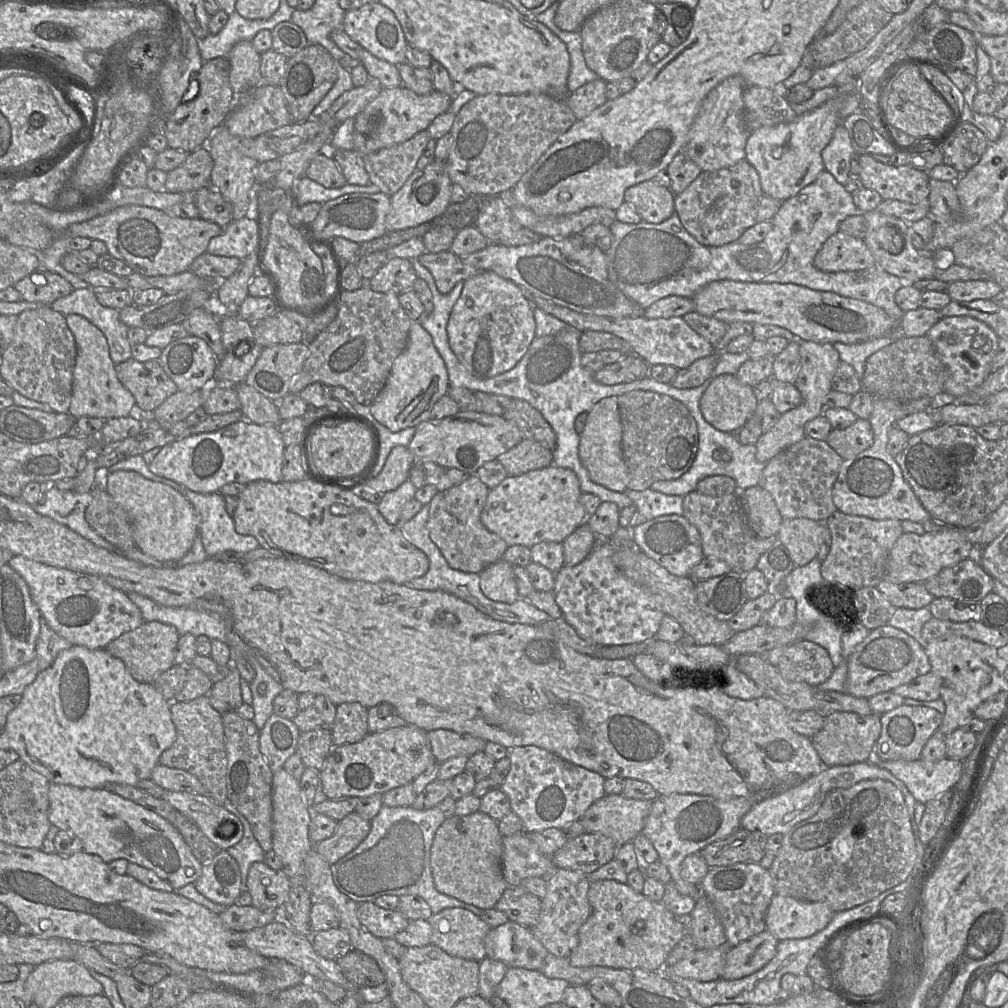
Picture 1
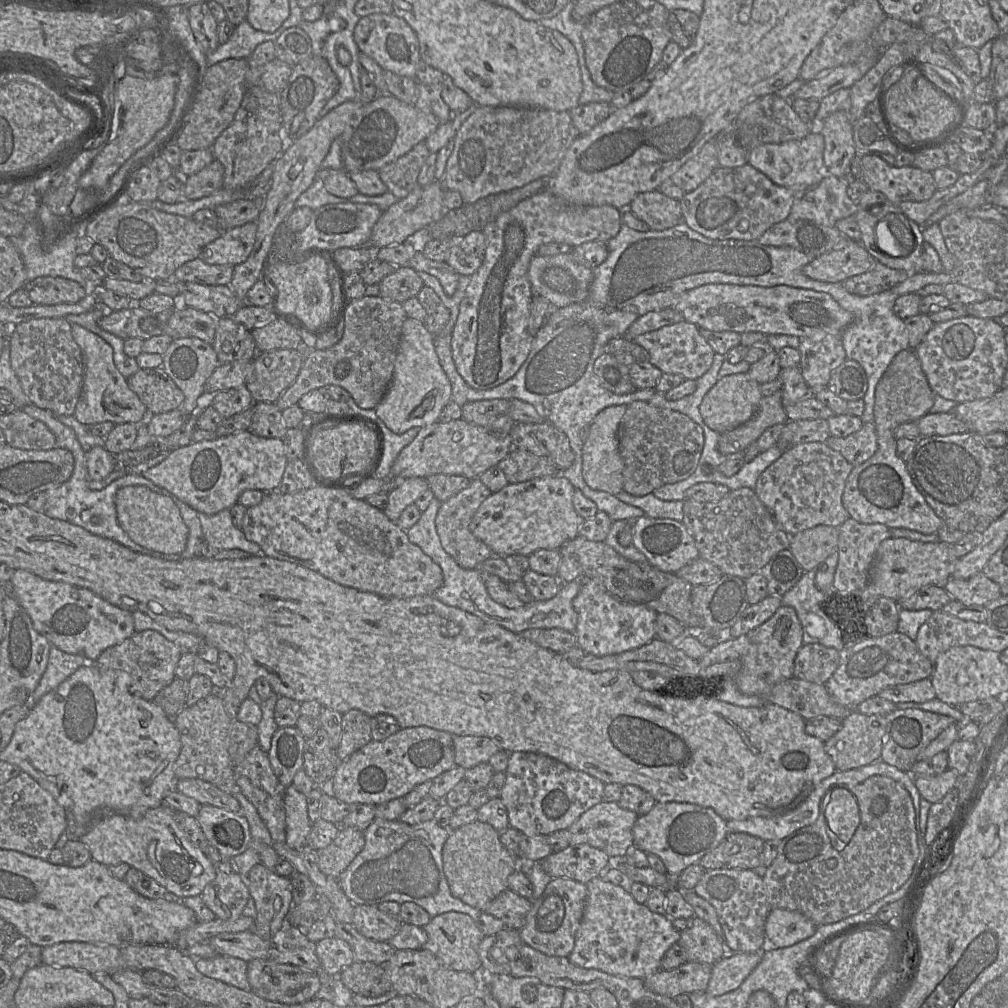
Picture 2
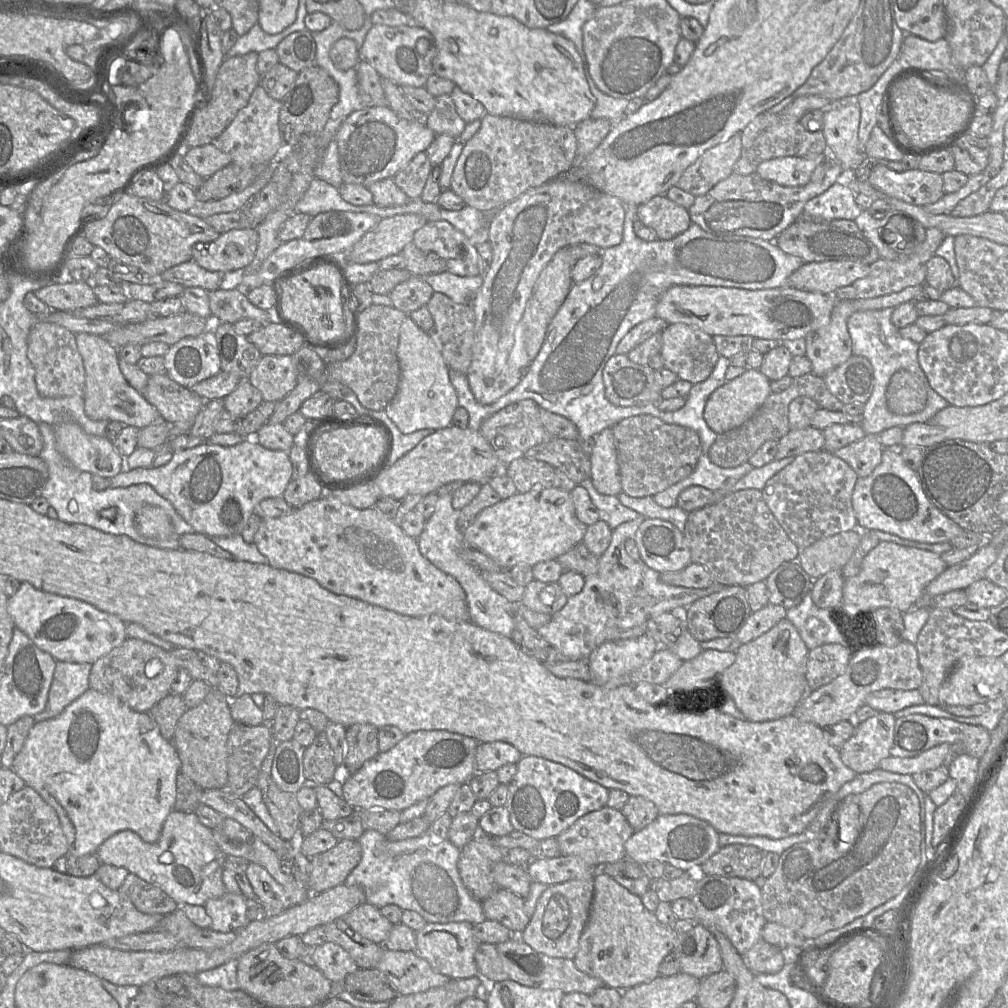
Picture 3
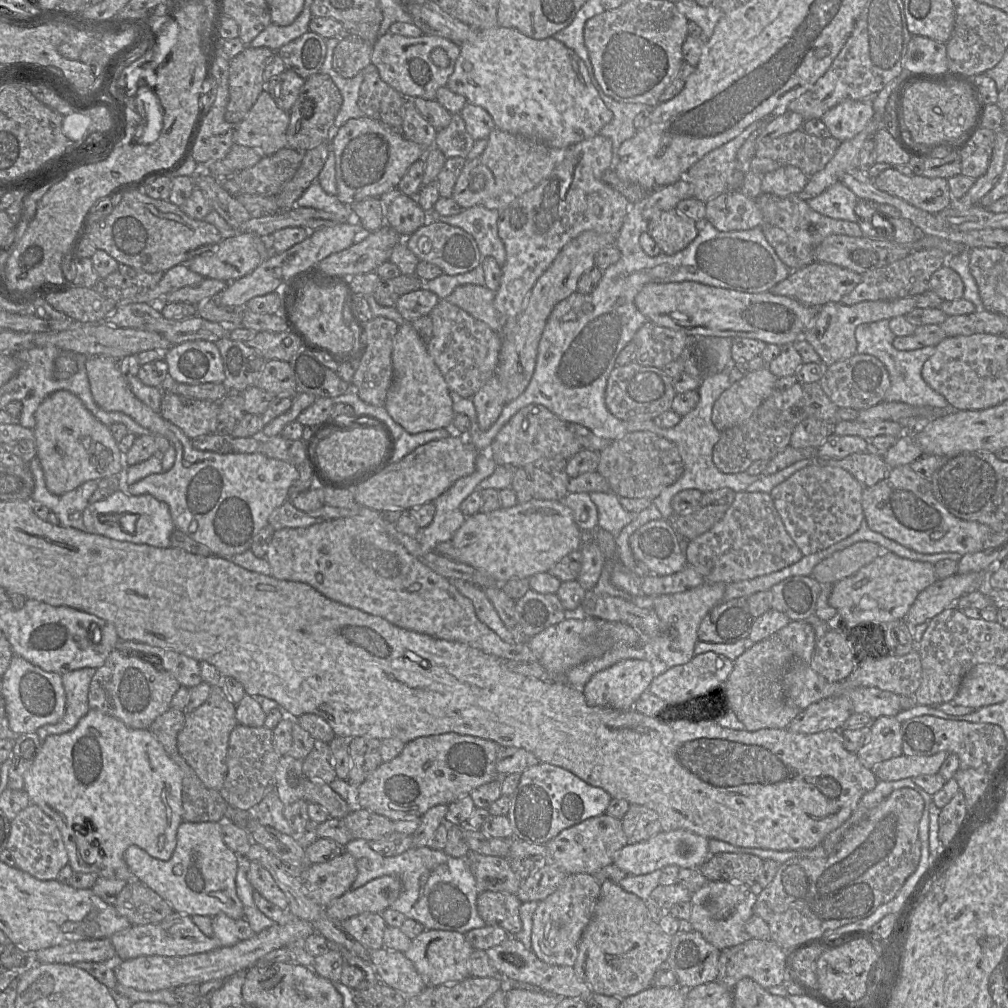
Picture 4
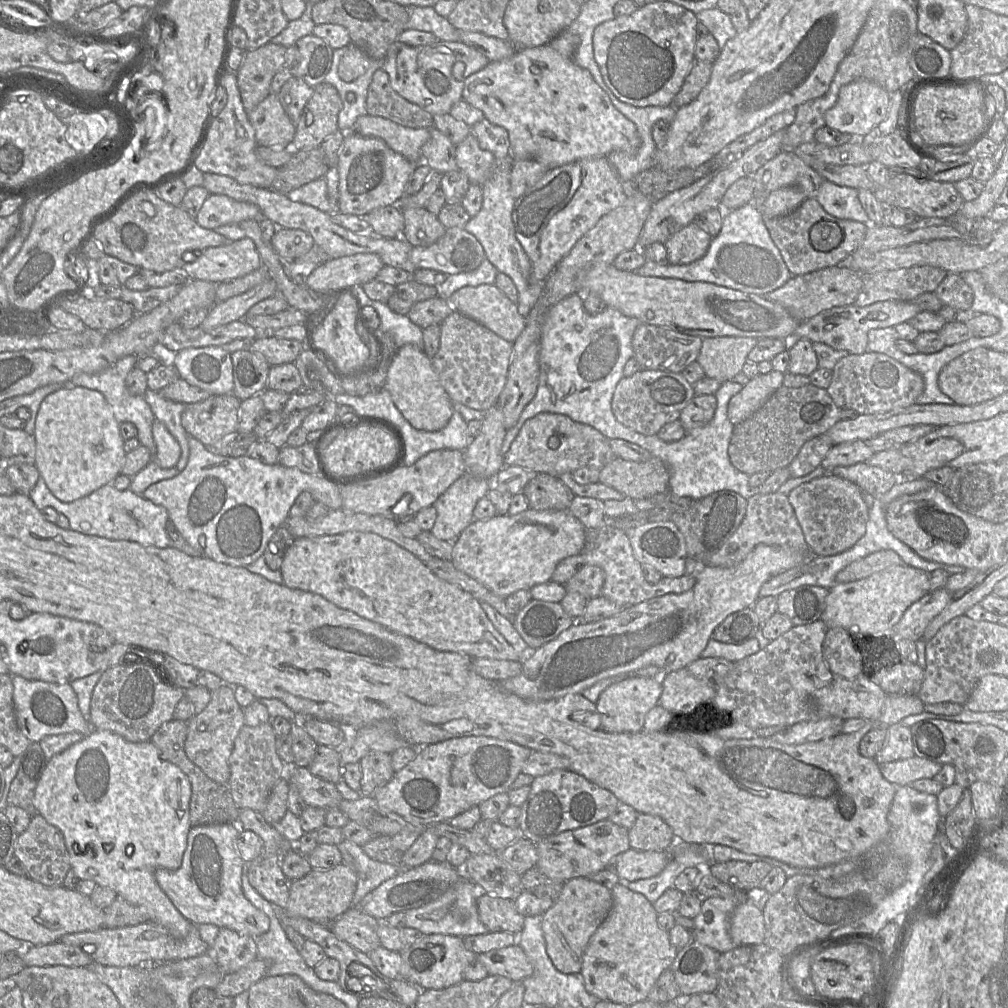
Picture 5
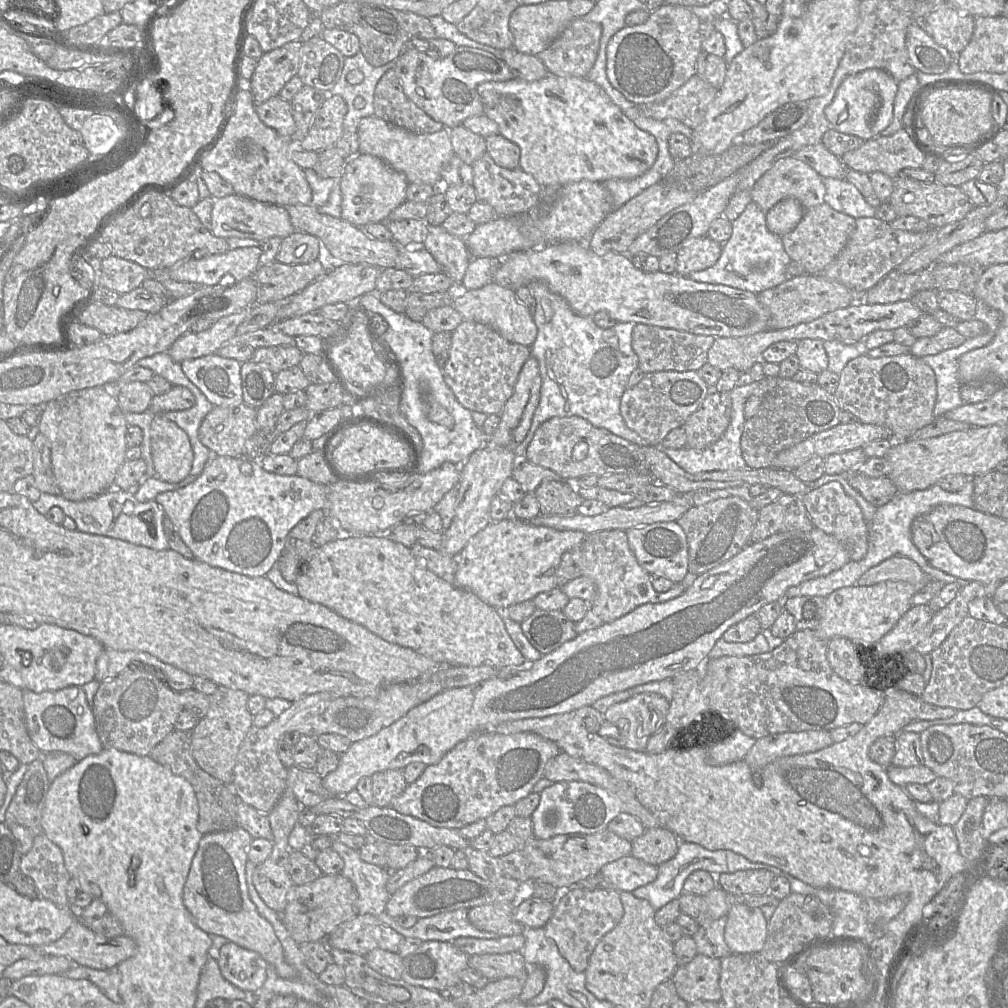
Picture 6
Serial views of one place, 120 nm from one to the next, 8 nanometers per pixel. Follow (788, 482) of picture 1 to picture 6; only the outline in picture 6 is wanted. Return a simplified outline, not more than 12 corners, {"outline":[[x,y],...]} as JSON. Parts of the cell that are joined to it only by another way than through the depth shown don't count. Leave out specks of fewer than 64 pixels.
{"outline":[[839,482],[800,497],[815,528],[850,560],[868,550],[868,524]]}

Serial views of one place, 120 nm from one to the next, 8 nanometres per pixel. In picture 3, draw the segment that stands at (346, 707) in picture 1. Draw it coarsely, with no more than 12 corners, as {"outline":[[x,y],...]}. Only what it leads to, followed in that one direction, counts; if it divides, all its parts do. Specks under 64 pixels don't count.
{"outline":[[346,728],[344,762],[353,774],[378,753],[378,728]]}

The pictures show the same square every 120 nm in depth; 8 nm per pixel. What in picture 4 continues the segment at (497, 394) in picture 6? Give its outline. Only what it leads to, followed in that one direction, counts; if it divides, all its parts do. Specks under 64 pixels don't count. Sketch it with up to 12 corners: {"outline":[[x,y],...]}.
{"outline":[[446,299],[429,354],[472,399],[496,374],[500,334]]}

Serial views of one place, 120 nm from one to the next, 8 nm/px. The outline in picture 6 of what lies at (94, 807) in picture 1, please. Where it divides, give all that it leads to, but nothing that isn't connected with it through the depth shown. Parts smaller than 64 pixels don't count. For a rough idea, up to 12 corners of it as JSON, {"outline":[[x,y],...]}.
{"outline":[[242,827],[203,835],[183,902],[207,934],[257,952],[281,978],[272,924],[248,893]]}

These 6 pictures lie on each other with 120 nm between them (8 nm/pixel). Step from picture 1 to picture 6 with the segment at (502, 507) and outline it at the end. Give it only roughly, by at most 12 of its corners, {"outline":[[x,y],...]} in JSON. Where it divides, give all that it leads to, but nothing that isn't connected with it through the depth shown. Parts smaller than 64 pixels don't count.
{"outline":[[512,517],[456,557],[455,587],[495,609],[556,586],[586,534]]}

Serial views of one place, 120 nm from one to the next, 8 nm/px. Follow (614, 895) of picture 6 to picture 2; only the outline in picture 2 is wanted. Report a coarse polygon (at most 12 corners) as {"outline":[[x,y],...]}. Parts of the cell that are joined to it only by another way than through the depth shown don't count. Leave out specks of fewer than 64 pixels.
{"outline":[[552,879],[519,931],[523,943],[568,957],[587,885]]}

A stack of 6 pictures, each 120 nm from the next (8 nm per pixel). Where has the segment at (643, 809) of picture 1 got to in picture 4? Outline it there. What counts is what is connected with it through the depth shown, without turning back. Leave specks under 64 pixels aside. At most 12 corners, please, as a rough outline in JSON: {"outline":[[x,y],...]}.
{"outline":[[603,813],[545,843],[542,863],[595,874],[628,841]]}

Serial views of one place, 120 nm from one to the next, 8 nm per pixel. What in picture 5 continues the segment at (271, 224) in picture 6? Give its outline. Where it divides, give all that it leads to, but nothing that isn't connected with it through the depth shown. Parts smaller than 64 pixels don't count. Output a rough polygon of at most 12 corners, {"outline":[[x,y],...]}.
{"outline":[[210,194],[195,219],[215,230],[245,220],[260,222],[252,203]]}

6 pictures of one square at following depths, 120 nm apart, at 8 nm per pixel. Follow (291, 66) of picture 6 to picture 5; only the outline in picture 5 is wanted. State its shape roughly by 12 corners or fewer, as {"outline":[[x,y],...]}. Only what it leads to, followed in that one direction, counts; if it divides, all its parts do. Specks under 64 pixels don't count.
{"outline":[[269,42],[249,50],[236,71],[244,109],[270,93],[286,47]]}

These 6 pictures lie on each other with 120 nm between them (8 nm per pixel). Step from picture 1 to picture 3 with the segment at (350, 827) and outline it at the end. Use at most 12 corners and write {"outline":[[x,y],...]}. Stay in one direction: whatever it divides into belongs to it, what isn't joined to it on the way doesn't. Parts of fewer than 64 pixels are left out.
{"outline":[[342,839],[310,858],[309,891],[344,884],[361,854]]}

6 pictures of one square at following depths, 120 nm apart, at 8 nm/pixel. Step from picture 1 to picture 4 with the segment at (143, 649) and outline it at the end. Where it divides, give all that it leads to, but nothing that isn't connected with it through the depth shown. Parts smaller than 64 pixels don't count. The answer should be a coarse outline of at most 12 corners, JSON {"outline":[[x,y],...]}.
{"outline":[[114,649],[89,709],[148,729],[180,684],[156,656]]}

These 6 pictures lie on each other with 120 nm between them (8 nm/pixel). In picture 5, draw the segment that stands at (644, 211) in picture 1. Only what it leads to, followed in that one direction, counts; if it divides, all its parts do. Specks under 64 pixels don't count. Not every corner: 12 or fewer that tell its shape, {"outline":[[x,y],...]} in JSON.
{"outline":[[694,222],[664,243],[669,263],[702,258],[712,236]]}

